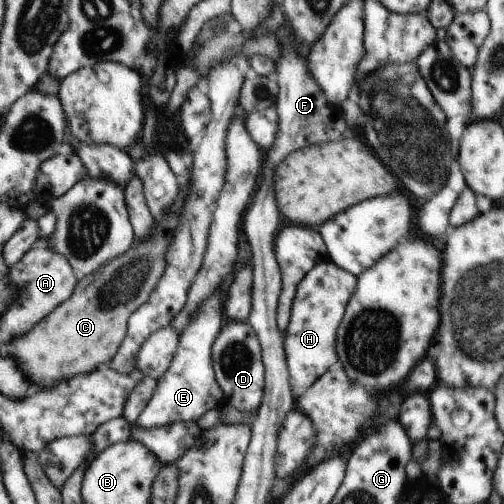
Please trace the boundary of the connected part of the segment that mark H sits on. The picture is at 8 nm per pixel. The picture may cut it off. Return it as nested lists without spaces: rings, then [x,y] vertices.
[[[324,259],[324,262],[316,263],[296,287],[292,316],[284,337],[289,382],[292,386],[310,388],[332,364],[336,364],[337,328],[346,312],[346,304],[356,290],[356,280],[357,276],[350,271],[339,267],[332,260]]]

